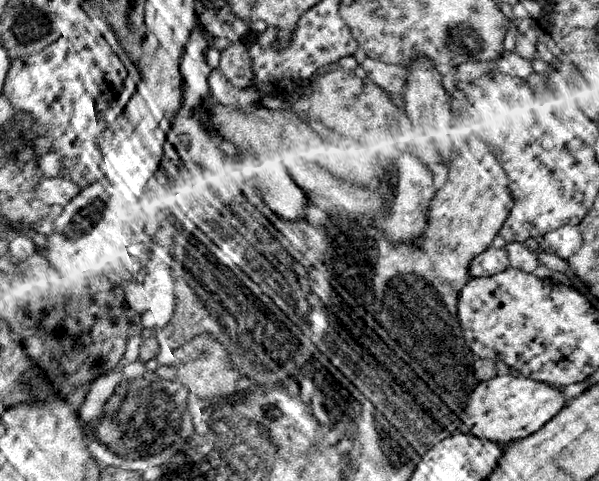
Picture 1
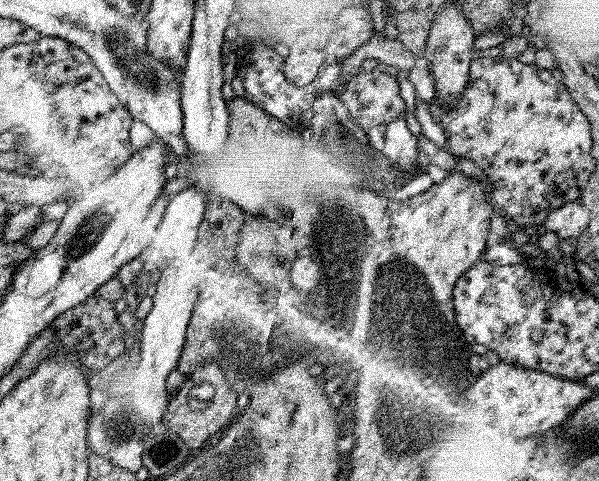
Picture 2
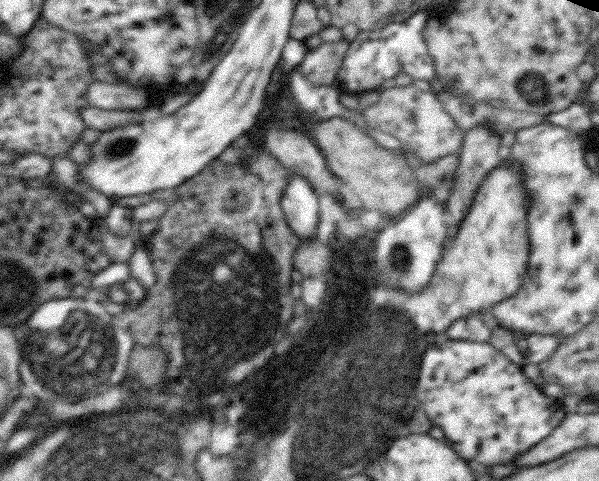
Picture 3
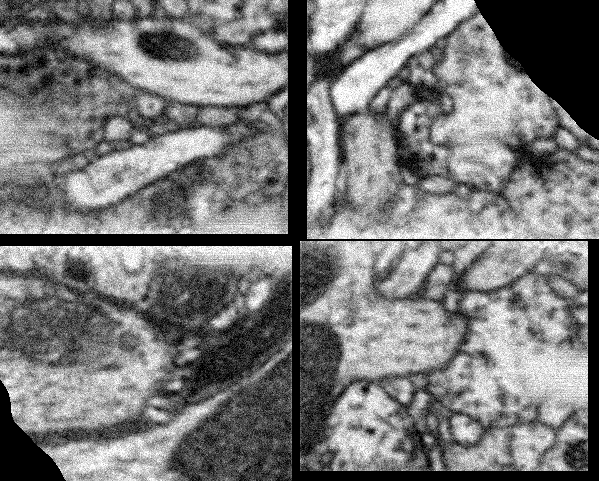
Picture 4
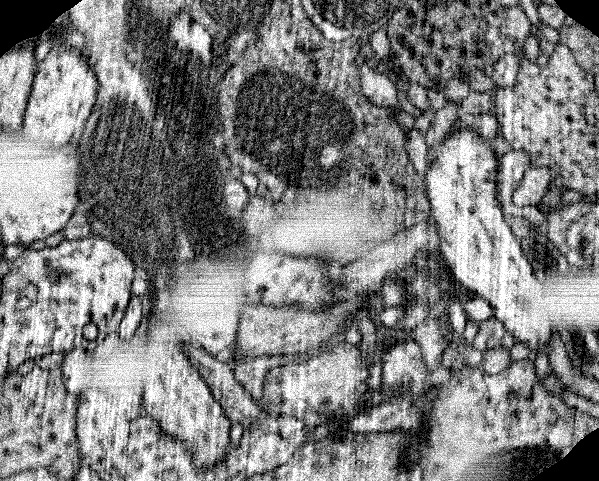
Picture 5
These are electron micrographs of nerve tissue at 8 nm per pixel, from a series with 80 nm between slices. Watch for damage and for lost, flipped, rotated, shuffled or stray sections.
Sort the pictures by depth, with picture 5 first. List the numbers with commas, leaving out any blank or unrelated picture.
5, 3, 1, 4, 2

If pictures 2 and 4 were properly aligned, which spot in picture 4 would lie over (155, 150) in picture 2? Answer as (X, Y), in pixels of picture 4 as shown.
(270, 70)

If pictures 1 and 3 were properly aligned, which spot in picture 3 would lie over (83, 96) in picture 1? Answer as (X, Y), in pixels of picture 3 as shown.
(141, 45)

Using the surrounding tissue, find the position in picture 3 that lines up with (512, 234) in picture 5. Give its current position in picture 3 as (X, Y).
(193, 93)

